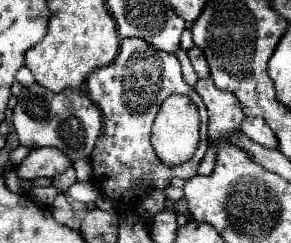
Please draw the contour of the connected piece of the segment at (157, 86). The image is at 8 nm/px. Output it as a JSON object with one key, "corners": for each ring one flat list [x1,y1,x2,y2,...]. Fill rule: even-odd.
{"corners":[[123,38,119,46,119,54,113,64,99,68,89,74,87,78,87,92,93,104,103,114,103,132,95,142,91,152,91,166,93,166,93,182,101,194,117,202,121,208,129,208,135,202,135,214,145,222,145,226,153,224,153,218,165,210,165,188,169,186,171,178,189,180,197,176,197,168,207,152,209,138,207,138,207,108,201,102,199,94,183,80,181,64,175,54,161,52,145,40,137,38],[171,94,185,94,189,96,201,114,201,142,199,148,189,160,189,164,177,168,165,168,159,164,153,148,149,146,149,134,153,120,157,116,159,106]]}

